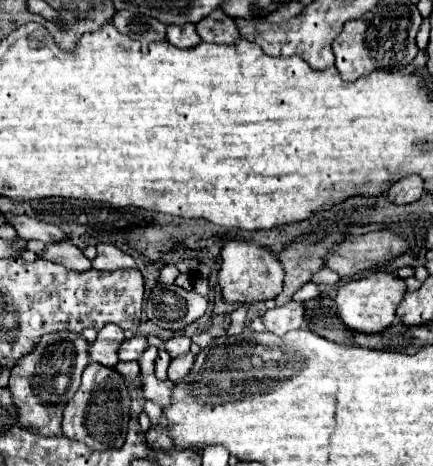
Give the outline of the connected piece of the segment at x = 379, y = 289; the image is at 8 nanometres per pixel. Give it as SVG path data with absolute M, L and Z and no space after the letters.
M388 272L366 274L338 288L338 294L334 298L336 314L340 316L342 324L346 324L346 328L352 328L352 332L364 332L364 334L382 332L394 322L396 308L402 302L404 294L406 294L406 286L404 286L404 280L400 280L398 276L392 276Z

